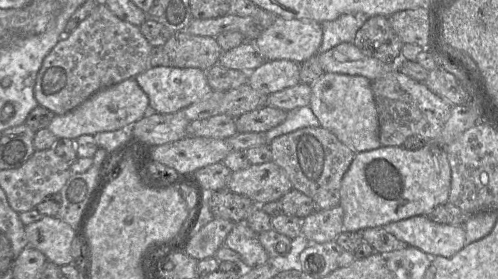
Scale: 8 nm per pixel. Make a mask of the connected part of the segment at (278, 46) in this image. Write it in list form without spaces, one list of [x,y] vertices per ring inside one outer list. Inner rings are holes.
[[[278,16],[254,43],[267,61],[287,59],[302,63],[318,53],[322,37],[319,22]]]

